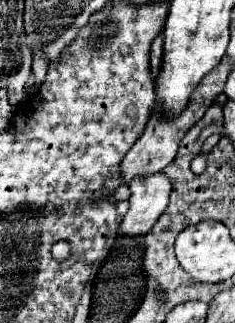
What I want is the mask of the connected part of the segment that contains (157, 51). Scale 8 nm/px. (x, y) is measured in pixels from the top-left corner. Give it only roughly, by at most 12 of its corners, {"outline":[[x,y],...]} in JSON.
{"outline":[[158,35],[150,49],[152,75],[162,67],[162,35]]}

